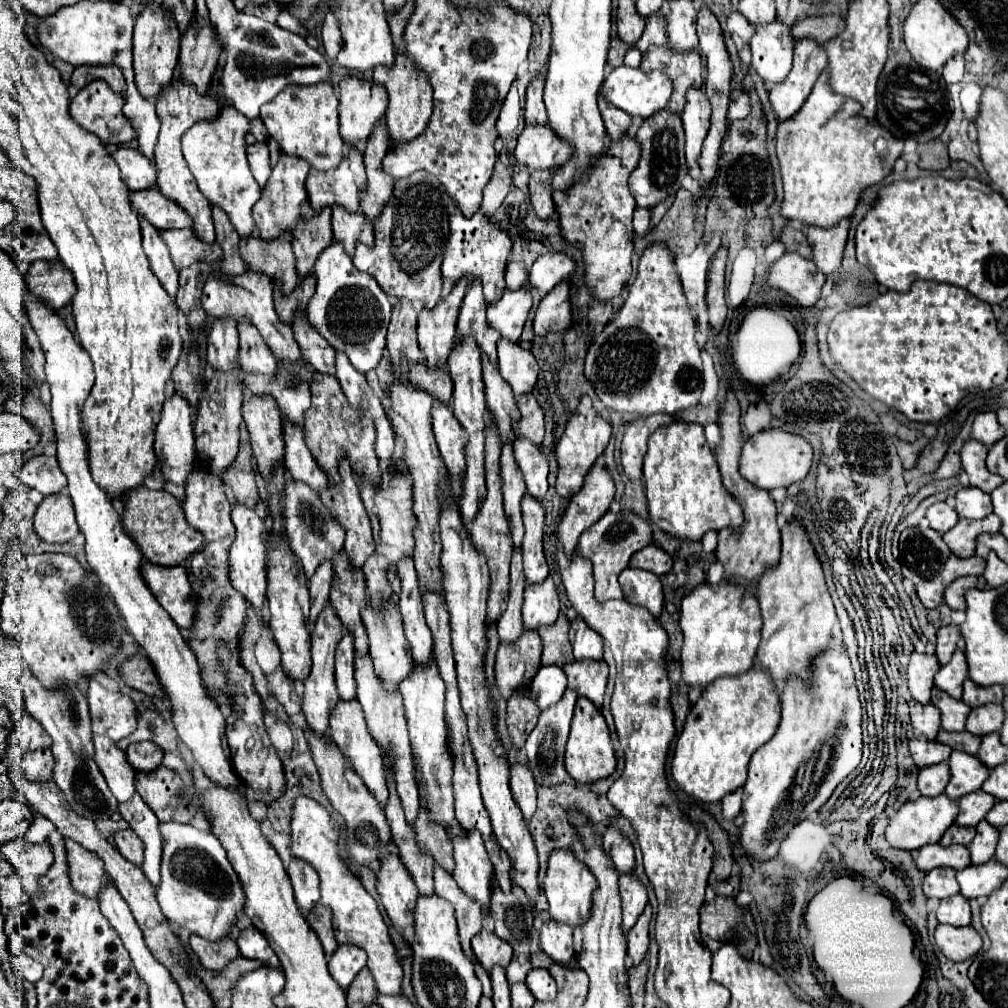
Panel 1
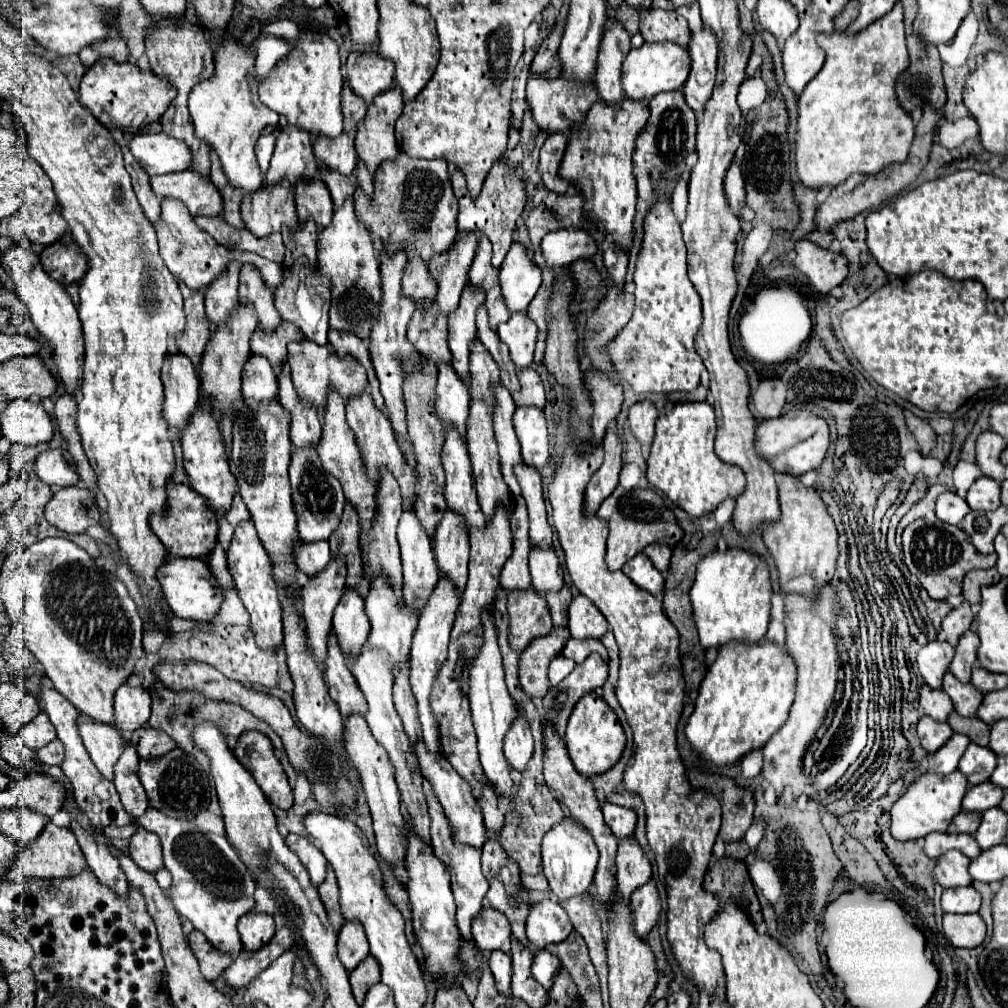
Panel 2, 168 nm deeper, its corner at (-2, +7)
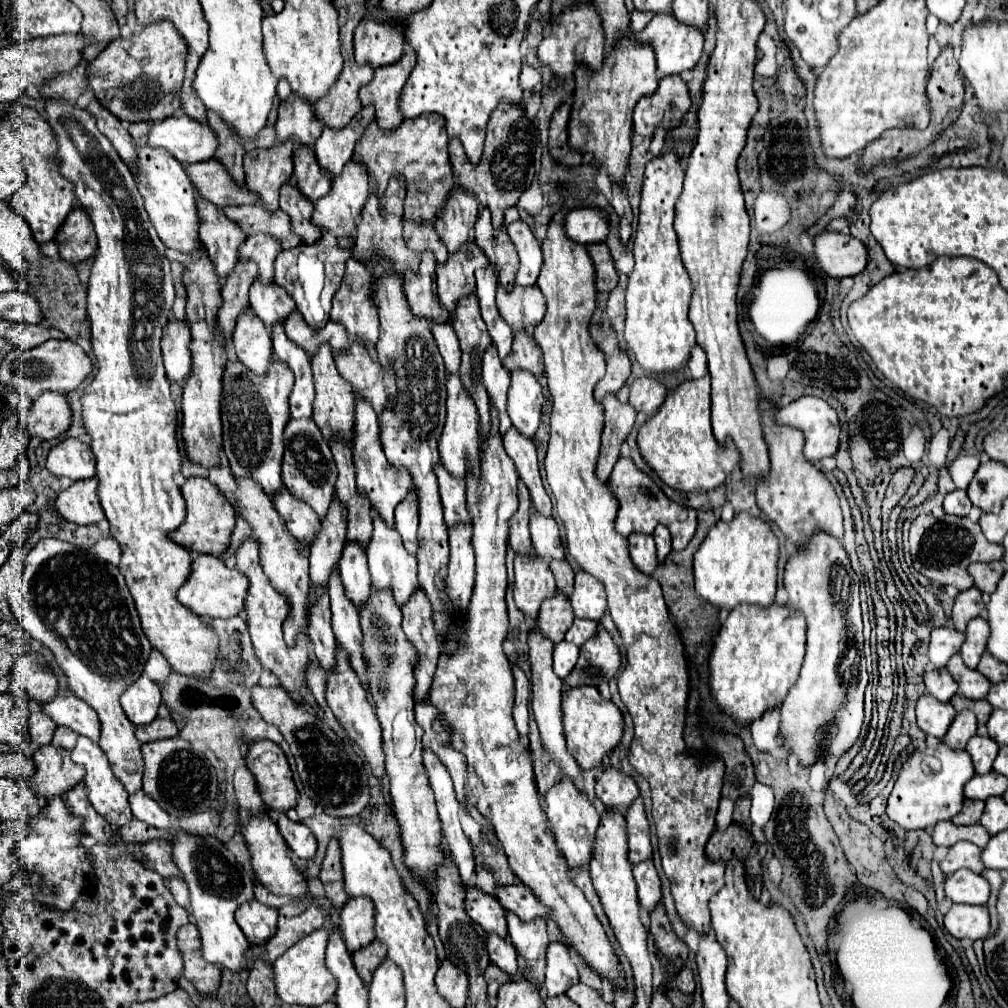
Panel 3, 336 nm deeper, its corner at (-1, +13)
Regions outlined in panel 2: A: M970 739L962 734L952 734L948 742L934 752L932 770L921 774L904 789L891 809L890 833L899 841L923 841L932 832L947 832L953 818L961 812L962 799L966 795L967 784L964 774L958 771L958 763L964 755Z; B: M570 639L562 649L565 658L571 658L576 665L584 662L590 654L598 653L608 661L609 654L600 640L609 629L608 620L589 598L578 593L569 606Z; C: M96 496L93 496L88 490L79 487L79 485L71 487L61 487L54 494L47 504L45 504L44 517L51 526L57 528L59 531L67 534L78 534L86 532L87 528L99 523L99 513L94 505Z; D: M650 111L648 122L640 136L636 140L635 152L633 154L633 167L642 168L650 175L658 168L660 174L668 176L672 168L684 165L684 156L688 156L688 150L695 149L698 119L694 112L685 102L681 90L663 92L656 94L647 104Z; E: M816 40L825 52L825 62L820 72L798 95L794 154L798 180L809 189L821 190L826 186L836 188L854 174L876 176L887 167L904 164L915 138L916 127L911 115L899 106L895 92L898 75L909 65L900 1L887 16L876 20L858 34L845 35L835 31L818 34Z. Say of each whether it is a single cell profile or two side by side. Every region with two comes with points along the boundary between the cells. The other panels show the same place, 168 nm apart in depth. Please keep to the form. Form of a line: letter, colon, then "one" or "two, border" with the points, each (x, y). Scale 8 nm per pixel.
A: two, border (957, 769), (946, 774), (930, 771)
B: two, border (570, 637), (579, 639), (595, 638), (599, 640)
C: one
D: one
E: one

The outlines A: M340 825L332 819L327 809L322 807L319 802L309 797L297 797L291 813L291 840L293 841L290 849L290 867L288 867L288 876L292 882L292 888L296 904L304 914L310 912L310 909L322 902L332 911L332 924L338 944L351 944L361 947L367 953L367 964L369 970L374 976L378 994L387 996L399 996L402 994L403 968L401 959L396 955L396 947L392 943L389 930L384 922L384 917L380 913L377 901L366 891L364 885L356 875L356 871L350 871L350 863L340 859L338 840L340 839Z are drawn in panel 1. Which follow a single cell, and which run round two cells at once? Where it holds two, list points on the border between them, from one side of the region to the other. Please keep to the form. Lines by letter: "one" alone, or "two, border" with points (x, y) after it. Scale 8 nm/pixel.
A: two, border (292, 856), (305, 860), (317, 873), (320, 891), (319, 901)

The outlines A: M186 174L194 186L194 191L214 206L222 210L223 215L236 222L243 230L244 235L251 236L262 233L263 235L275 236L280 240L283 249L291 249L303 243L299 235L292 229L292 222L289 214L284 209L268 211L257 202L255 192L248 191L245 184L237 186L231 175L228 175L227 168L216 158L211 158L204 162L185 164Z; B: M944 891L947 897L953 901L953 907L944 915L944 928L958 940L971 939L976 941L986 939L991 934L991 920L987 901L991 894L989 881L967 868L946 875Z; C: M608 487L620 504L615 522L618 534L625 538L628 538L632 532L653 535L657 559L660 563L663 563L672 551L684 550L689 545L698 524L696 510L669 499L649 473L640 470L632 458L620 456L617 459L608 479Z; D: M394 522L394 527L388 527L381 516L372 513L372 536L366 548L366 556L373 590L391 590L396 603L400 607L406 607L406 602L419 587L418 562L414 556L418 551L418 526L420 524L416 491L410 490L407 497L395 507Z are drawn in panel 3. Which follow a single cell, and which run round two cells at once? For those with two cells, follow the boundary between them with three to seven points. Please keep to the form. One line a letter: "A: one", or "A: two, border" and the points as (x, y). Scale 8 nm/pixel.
A: two, border (256, 202), (229, 205), (221, 209)
B: two, border (953, 903), (969, 904), (985, 905)
C: two, border (652, 534), (652, 531), (658, 524), (664, 525), (671, 537), (672, 550)
D: two, border (394, 527), (402, 540), (403, 546), (413, 555)

